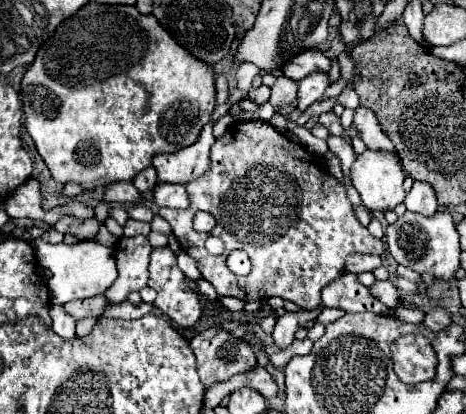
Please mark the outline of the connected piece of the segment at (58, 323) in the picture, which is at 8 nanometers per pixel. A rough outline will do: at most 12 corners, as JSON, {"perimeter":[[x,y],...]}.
{"perimeter":[[61,305],[51,307],[53,331],[75,337],[75,319]]}

